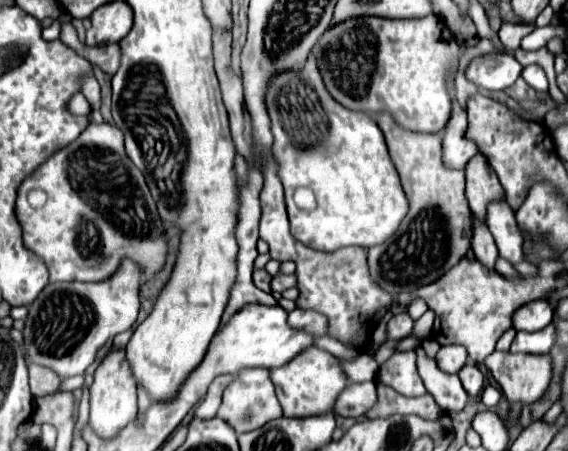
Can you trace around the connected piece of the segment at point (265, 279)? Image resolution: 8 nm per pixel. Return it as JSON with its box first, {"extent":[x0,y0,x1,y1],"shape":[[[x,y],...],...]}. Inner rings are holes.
{"extent":[252,270,272,292],"shape":[[[254,270],[252,282],[254,282],[254,284],[260,288],[260,290],[270,292],[270,280],[272,280],[272,276],[270,276],[266,270]]]}

